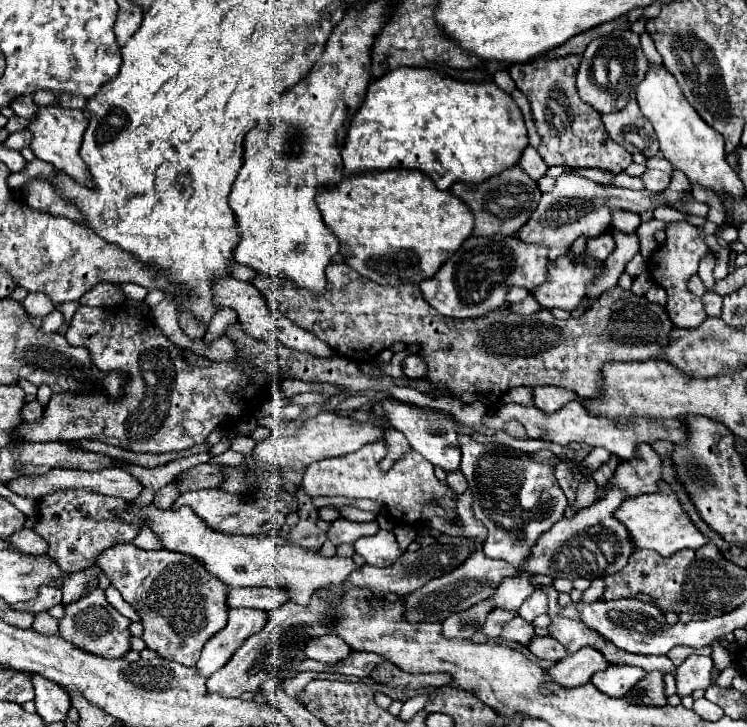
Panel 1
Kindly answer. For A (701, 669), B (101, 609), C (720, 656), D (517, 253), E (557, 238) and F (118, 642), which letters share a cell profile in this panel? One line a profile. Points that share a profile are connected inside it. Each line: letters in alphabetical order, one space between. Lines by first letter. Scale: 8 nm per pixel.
A
B F
C
D
E

